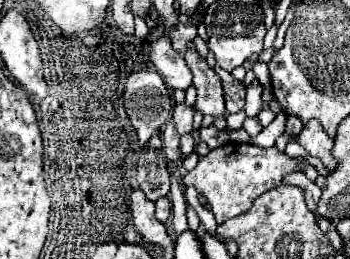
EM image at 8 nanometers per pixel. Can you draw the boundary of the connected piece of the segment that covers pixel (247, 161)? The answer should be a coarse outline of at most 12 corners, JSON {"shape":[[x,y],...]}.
{"shape":[[230,142],[182,178],[216,222],[304,170],[286,152]]}

